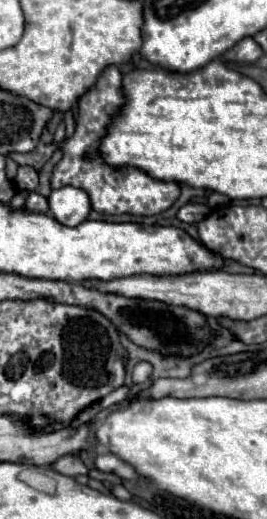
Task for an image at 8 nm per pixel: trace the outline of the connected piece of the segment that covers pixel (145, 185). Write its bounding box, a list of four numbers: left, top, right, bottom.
[51,66,181,216]

